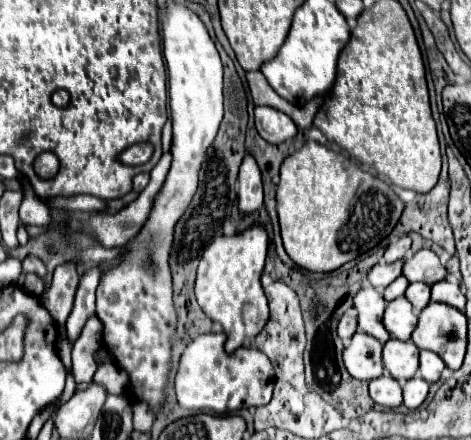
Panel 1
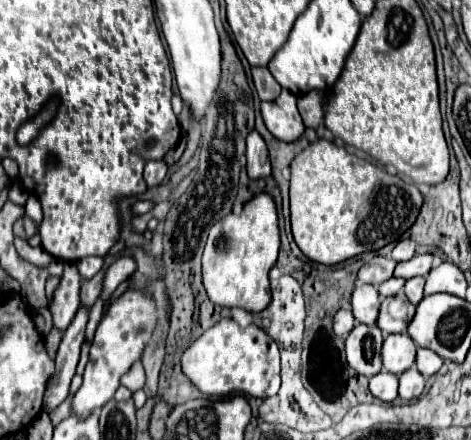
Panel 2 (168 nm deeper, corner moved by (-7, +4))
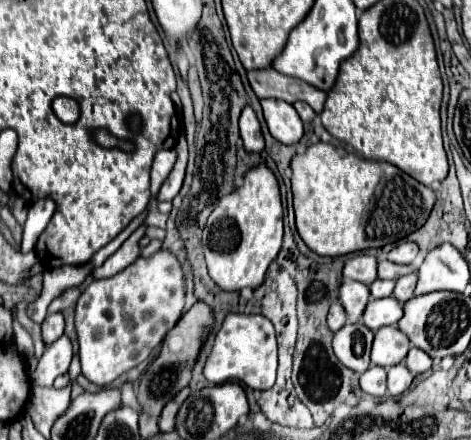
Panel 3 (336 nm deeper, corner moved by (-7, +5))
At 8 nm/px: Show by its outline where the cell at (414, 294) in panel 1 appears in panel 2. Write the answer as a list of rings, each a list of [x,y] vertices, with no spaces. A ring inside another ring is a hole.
[[[409,278],[405,284],[405,294],[409,302],[415,306],[423,300],[423,284],[425,284],[425,278]]]

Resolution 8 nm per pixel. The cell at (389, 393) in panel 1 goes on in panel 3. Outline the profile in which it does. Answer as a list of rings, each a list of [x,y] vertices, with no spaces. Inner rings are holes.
[[[373,365],[361,375],[359,385],[365,393],[375,395],[375,397],[383,397],[385,391],[387,391],[387,371],[383,367]]]

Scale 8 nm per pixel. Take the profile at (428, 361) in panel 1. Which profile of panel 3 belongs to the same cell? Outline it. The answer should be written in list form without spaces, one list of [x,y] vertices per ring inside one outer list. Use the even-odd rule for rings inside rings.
[[[411,347],[407,357],[405,357],[405,365],[407,369],[413,373],[413,375],[421,375],[425,371],[431,369],[431,357],[425,355],[425,351],[417,349],[417,347]]]

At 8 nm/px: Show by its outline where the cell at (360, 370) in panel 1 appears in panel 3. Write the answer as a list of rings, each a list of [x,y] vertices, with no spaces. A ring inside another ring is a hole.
[[[361,321],[359,323],[347,323],[333,335],[333,353],[339,357],[339,361],[357,371],[363,373],[369,367],[369,353],[373,343],[373,331],[367,329]]]

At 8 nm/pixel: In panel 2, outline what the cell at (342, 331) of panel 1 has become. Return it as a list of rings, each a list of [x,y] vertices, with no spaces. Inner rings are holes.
[[[341,308],[333,318],[333,330],[337,336],[347,336],[355,328],[355,318],[349,308]]]

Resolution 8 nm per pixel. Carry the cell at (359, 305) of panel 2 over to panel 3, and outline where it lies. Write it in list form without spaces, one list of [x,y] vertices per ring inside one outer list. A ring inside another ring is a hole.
[[[343,281],[341,283],[339,299],[341,299],[341,305],[345,307],[349,323],[355,323],[355,321],[361,319],[369,297],[371,295],[369,295],[369,287],[367,285],[363,285],[359,281]]]

